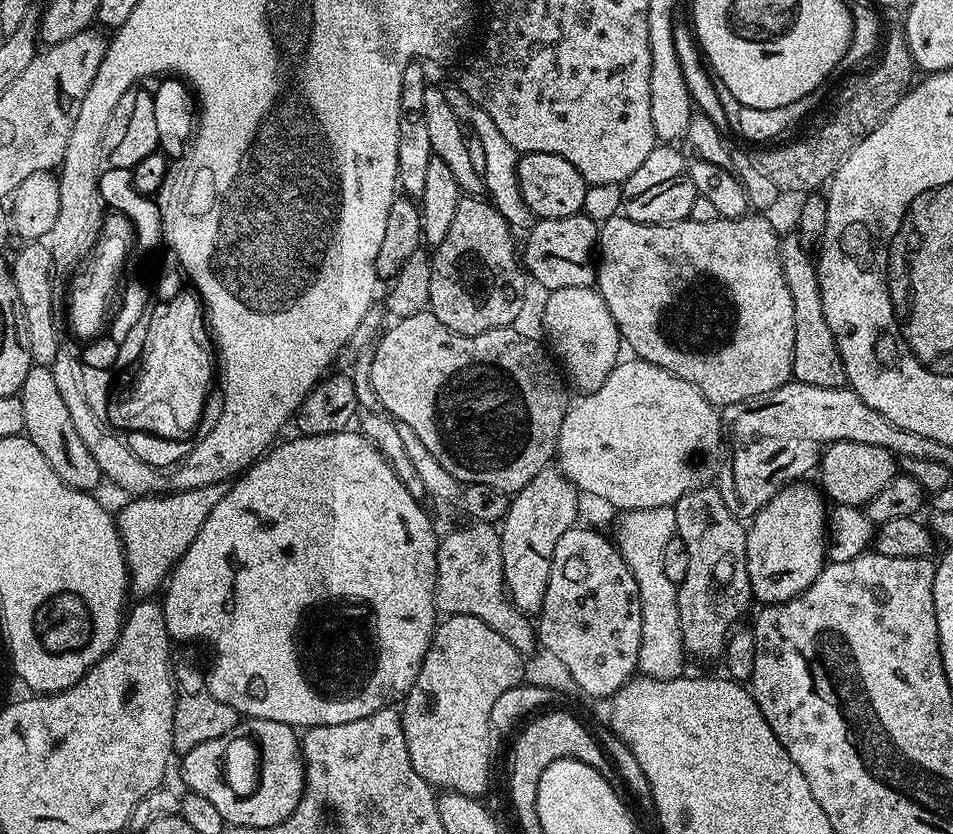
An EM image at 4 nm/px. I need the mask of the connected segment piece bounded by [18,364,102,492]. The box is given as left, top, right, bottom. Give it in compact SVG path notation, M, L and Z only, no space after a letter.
M33 364L26 374L26 382L22 382L18 395L22 402L23 435L28 436L30 442L34 442L34 446L38 446L38 450L42 450L42 458L46 458L46 462L50 462L54 474L58 474L58 478L62 478L62 482L66 482L66 486L77 488L79 492L96 490L100 480L102 481L100 467L98 462L94 462L94 454L90 454L90 450L86 450L86 442L82 442L78 430L74 430L74 422L70 419L70 410L66 410L66 402L62 402L62 394L58 391L58 385L54 382L51 367Z

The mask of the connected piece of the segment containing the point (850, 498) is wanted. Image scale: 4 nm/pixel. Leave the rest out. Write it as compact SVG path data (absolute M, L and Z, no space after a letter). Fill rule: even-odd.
M835 440L820 455L818 465L819 487L833 505L845 504L859 508L870 502L890 478L898 475L898 460L892 453L882 450L882 446L870 446L866 442Z

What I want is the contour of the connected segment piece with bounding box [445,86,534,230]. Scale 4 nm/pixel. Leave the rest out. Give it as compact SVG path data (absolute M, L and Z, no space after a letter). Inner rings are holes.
M452 86L445 91L446 102L450 102L450 110L470 129L471 135L481 137L484 141L486 150L486 170L482 173L484 177L484 190L487 199L495 208L500 211L502 218L512 225L516 230L527 230L532 227L534 217L532 212L526 206L526 202L520 193L520 187L516 182L516 161L518 153L510 142L506 142L506 137L498 131L498 126L494 126L494 121L486 110L478 107L472 99L467 96L458 86Z

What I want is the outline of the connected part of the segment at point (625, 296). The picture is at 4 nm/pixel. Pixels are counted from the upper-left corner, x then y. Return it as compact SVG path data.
M618 214L614 218L603 221L598 228L598 263L596 265L596 283L601 298L605 300L606 309L613 316L620 331L621 341L633 348L639 359L650 362L654 366L662 366L662 370L670 370L670 374L678 374L690 386L694 386L711 404L723 406L737 404L755 396L766 394L778 386L789 383L793 379L792 359L794 358L794 298L790 298L790 286L786 286L786 278L780 261L781 237L776 236L776 228L764 214L745 214L735 220L723 218L714 222L694 222L679 220L676 224L643 224L634 222L629 216Z

